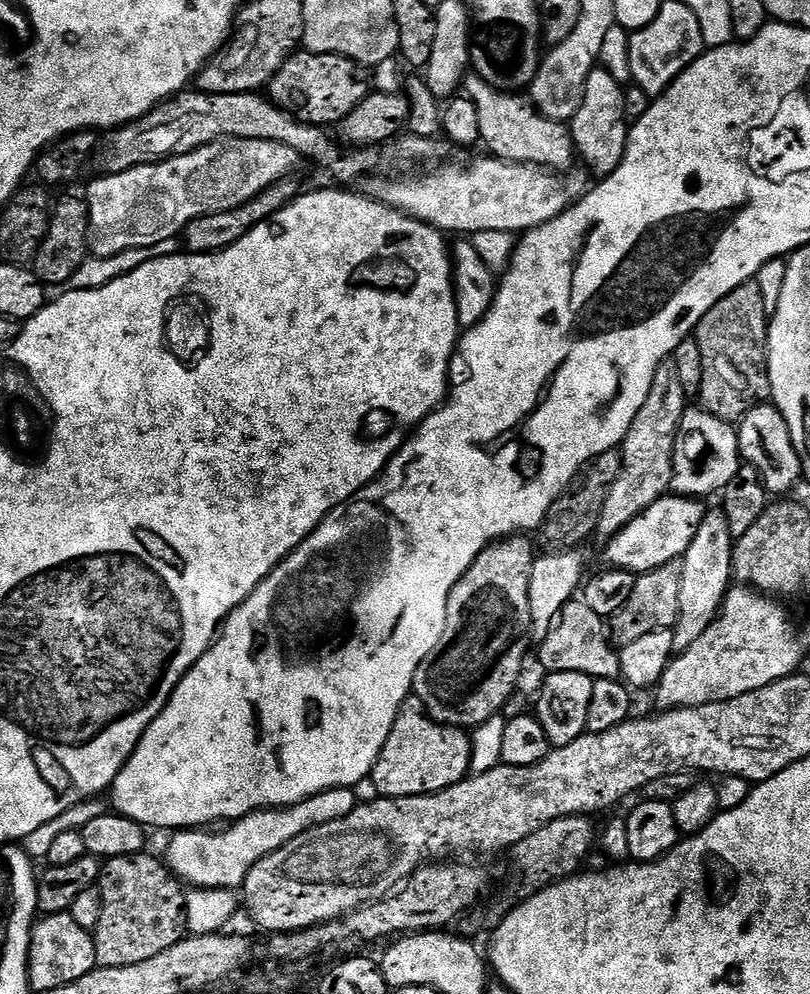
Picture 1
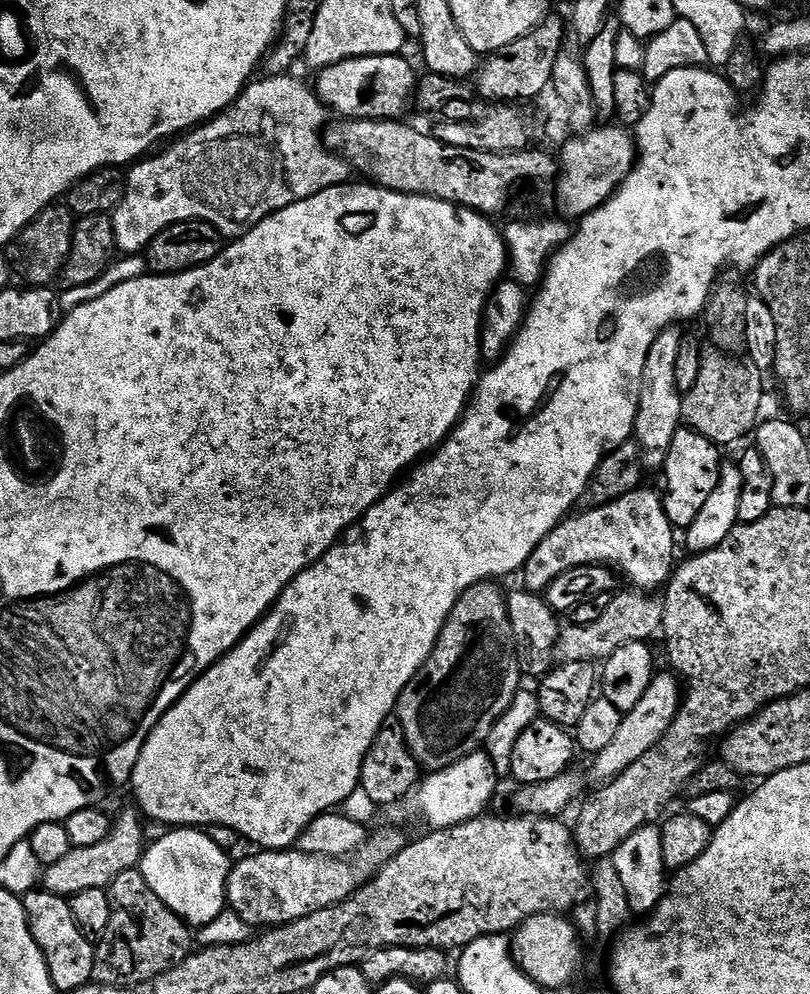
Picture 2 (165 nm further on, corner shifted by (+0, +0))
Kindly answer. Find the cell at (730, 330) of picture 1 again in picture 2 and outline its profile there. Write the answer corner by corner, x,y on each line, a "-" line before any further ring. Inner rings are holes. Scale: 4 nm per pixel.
719,350
711,351
704,352
702,374
698,374
694,390
683,393
680,419
687,427
702,434
702,438
710,438
710,442
717,446
736,444
743,436
751,437
761,419
760,407
764,404
766,376
750,362
743,359
740,361
735,355

